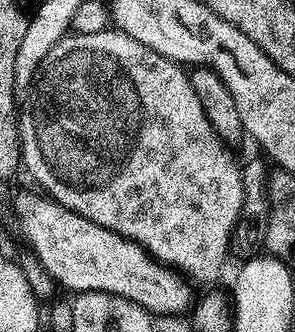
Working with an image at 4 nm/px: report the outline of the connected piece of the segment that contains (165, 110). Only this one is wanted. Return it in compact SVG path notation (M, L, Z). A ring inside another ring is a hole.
M108 28L101 32L89 32L88 34L68 33L67 37L62 38L60 42L54 46L49 52L49 56L45 56L45 66L39 66L41 71L41 80L35 80L39 86L39 94L41 94L41 104L45 104L45 108L41 106L41 118L39 118L39 134L42 138L42 146L44 153L47 154L48 162L55 166L56 174L66 182L67 189L54 189L50 197L62 204L65 208L69 208L73 212L77 212L81 216L85 216L85 220L93 220L93 224L101 224L101 228L109 228L113 232L117 232L121 236L125 236L130 242L135 242L138 246L143 247L157 263L170 268L172 271L178 272L180 275L186 276L192 282L211 282L207 284L215 284L219 277L223 274L223 265L227 262L227 250L232 249L233 235L235 233L235 225L243 211L243 167L240 159L235 159L235 154L229 147L223 143L224 135L216 130L215 125L209 120L209 116L205 114L205 108L201 108L201 100L197 100L197 92L193 92L193 84L189 77L188 71L184 69L180 63L169 60L165 56L161 56L157 52L153 52L153 48L149 48L145 44L141 44L141 40L133 40L133 36L123 33L118 28Z

